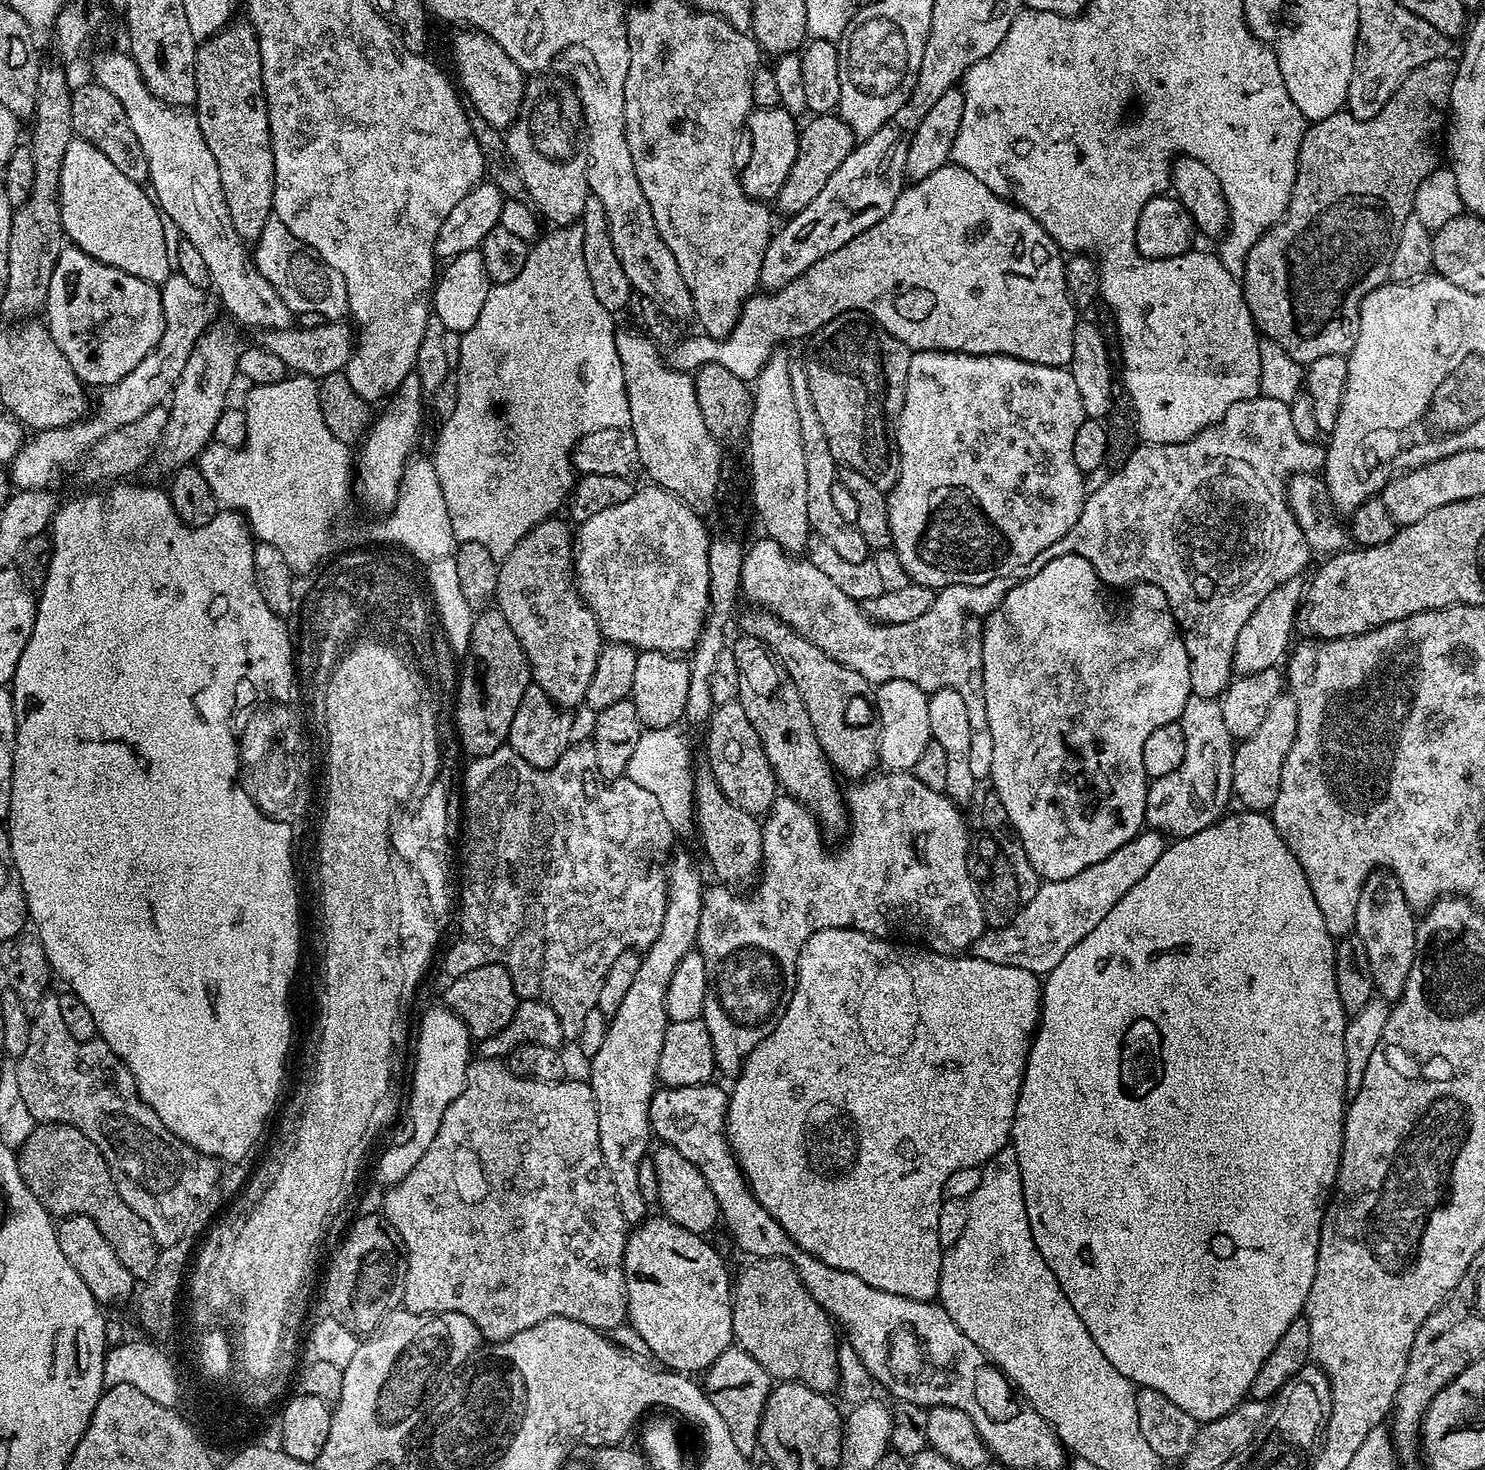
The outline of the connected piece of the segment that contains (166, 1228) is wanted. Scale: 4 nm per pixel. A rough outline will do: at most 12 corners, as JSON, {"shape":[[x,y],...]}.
{"shape":[[58,995],[14,1064],[30,1114],[101,1145],[161,1249],[222,1173],[162,1126]]}

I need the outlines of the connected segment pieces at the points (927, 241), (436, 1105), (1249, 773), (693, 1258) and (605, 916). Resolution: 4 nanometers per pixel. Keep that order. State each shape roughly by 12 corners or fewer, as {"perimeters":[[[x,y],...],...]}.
{"perimeters":[[[951,162],[728,344],[863,314],[909,350],[1063,368],[1062,249]],[[447,1006],[416,1032],[408,1096],[412,1133],[376,1176],[398,1183],[430,1150],[462,1094],[474,1041]],[[1285,690],[1232,754],[1232,790],[1250,812],[1278,798],[1298,730]],[[652,1214],[624,1247],[627,1323],[665,1369],[733,1347],[701,1233]],[[507,746],[462,780],[455,978],[579,1037],[668,901],[650,790]]]}

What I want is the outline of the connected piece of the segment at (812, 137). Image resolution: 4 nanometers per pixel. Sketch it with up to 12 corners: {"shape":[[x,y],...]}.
{"shape":[[839,115],[801,127],[775,207],[790,218],[818,198],[856,145]]}

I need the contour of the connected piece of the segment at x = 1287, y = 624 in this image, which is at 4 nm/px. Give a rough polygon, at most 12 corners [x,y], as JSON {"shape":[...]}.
{"shape":[[1287,580],[1246,618],[1234,642],[1236,676],[1289,655],[1305,585]]}

